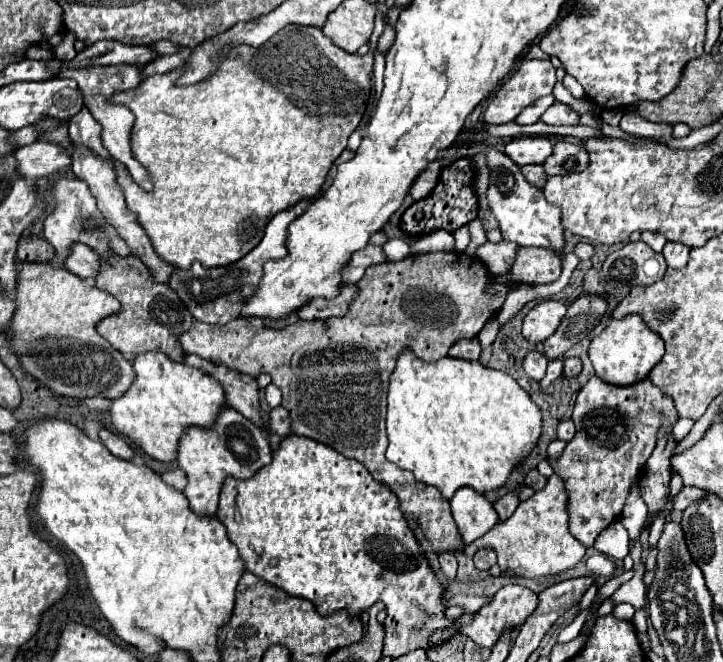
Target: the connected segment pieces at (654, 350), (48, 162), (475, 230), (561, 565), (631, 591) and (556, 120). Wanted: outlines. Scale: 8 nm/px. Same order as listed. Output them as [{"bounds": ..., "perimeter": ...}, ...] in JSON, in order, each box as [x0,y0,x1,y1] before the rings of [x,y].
[{"bounds":[589,315,663,385],"perimeter":[[[627,315],[623,319],[611,319],[609,325],[591,341],[589,359],[593,363],[595,375],[611,385],[631,385],[649,375],[649,371],[663,357],[663,339],[651,331],[641,315]]]},{"bounds":[13,141,71,183],"perimeter":[[[35,141],[31,145],[19,147],[13,151],[13,157],[19,163],[19,175],[29,183],[63,171],[71,165],[71,157],[59,145],[47,141]]]},{"bounds":[465,219,487,255],"perimeter":[[[473,219],[467,227],[469,227],[471,241],[469,241],[469,245],[467,245],[465,253],[475,255],[475,253],[477,253],[477,247],[481,247],[481,245],[487,241],[487,237],[485,237],[485,231],[483,231],[483,225],[481,225],[481,221],[479,221],[479,219]]]},{"bounds":[463,475,587,579],"perimeter":[[[551,475],[547,479],[545,489],[537,491],[531,498],[522,501],[507,521],[497,523],[483,537],[465,545],[463,553],[467,557],[473,557],[477,549],[491,547],[495,549],[499,557],[501,571],[511,577],[533,579],[533,577],[557,575],[561,571],[567,571],[575,567],[587,551],[587,547],[579,543],[569,531],[569,509],[567,507],[569,507],[569,493],[563,487],[563,479],[559,475]]]},{"bounds":[611,541,645,609],"perimeter":[[[639,541],[635,543],[635,547],[631,549],[631,555],[633,555],[633,571],[635,571],[635,577],[621,585],[613,595],[611,595],[611,601],[613,603],[631,603],[635,609],[639,607],[645,607],[645,583],[643,583],[643,575],[645,575],[645,565],[641,563],[641,545]]]},{"bounds":[541,101,579,125],"perimeter":[[[555,101],[543,115],[541,121],[547,125],[577,125],[579,115],[573,111],[571,105]]]}]

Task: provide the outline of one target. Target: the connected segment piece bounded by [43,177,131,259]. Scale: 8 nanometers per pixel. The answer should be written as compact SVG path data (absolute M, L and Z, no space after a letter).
M61 177L57 181L51 181L49 185L51 185L49 197L51 197L53 205L43 219L43 237L57 251L57 255L61 259L67 257L67 251L69 251L71 243L75 243L75 241L83 241L91 249L99 251L101 257L105 257L109 251L115 251L117 255L129 255L131 253L131 251L127 251L127 245L123 243L123 239L119 239L115 235L115 229L103 219L101 211L95 205L95 197L91 195L85 181Z

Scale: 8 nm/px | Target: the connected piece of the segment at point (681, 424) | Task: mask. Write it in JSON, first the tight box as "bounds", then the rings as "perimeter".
{"bounds":[673,417,695,439],"perimeter":[[[681,417],[681,419],[675,423],[675,427],[673,427],[675,437],[677,437],[677,439],[683,439],[683,437],[691,431],[693,425],[695,425],[695,419],[691,419],[691,417]]]}

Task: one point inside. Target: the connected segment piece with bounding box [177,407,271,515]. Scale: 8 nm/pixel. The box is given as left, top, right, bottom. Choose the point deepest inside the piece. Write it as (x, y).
(233, 445)

